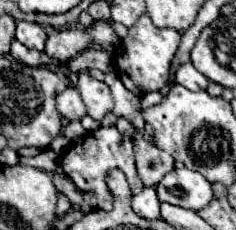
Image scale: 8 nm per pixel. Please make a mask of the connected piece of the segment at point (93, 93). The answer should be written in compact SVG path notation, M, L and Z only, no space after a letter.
M88 71L78 73L76 89L82 95L82 99L88 107L88 115L92 119L102 119L108 111L112 111L114 99L112 99L110 87L104 81L98 81L98 79L90 77Z

